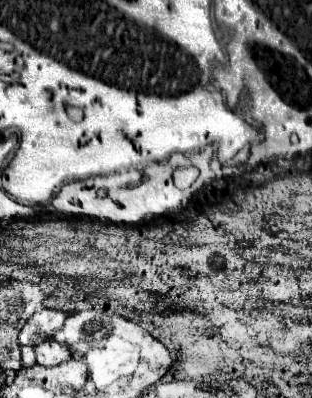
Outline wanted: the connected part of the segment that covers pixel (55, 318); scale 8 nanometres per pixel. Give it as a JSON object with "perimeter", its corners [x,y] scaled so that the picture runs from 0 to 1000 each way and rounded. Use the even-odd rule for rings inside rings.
{"perimeter":[[[163,776],[119,781],[61,834],[58,857],[67,867],[125,867],[163,852],[202,807],[208,791],[189,781],[163,781]]]}

